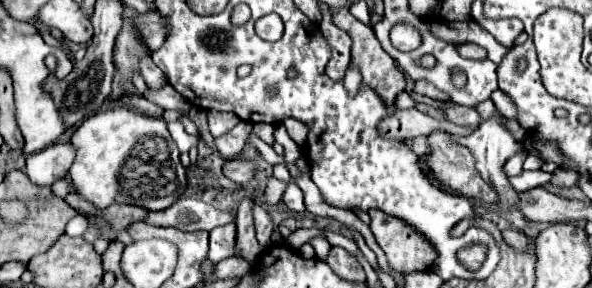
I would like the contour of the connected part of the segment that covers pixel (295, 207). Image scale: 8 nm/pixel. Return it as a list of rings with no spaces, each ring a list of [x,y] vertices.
[[[294,181],[288,183],[288,187],[286,187],[284,195],[282,195],[282,201],[284,201],[284,205],[286,205],[288,209],[292,209],[292,211],[306,211],[304,199],[302,199],[302,191],[300,191],[300,187],[298,187]]]

